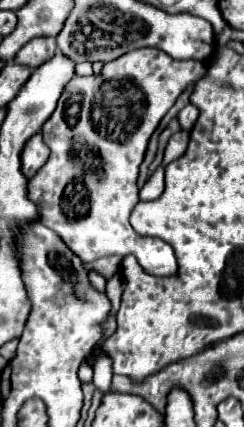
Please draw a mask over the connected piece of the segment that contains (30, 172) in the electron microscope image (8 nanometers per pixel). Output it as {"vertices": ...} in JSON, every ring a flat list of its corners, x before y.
{"vertices":[[35,133,27,143,25,149,21,151,21,171,23,175,29,179,37,173,39,167,45,165,45,161,49,159,49,147,43,141,43,133]]}

